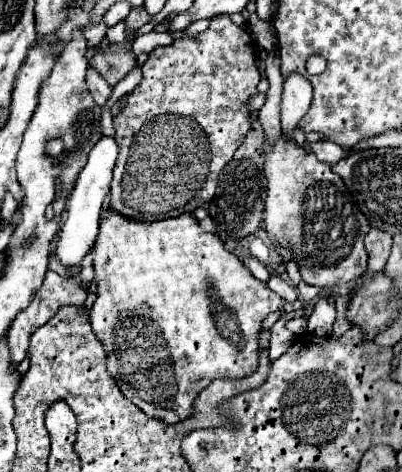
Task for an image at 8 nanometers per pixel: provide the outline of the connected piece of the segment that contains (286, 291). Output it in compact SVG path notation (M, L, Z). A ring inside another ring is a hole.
M273 277L273 279L269 279L267 282L267 287L271 289L271 291L275 291L277 295L281 295L283 299L287 299L289 303L293 303L295 299L297 299L297 291L293 289L293 286L289 285L285 281L281 281L279 277ZM273 281L273 283L271 283Z

